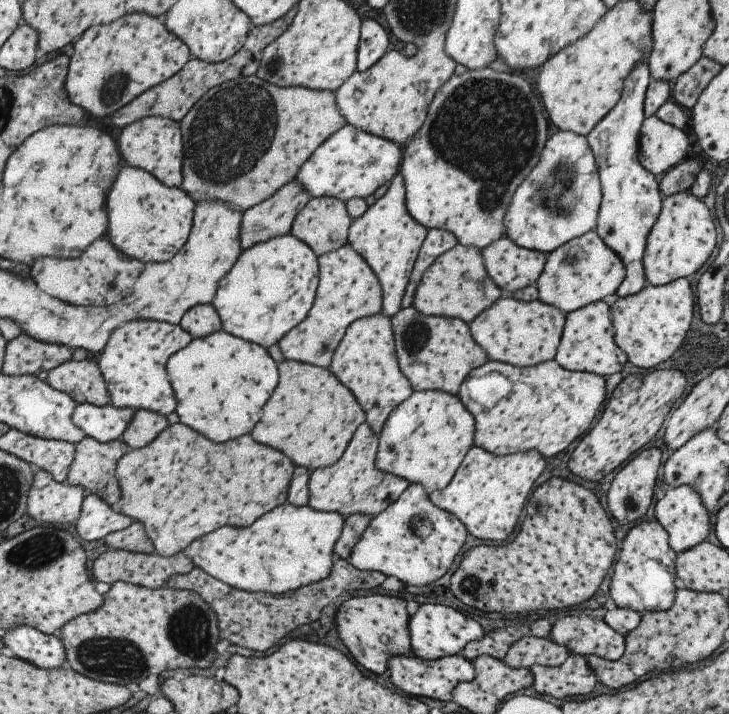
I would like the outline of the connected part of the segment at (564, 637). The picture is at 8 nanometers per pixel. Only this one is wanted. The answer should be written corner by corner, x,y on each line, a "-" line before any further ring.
562,616
552,626
549,639
568,648
570,654
586,658
597,655
605,660
619,660
625,652
625,638
598,618

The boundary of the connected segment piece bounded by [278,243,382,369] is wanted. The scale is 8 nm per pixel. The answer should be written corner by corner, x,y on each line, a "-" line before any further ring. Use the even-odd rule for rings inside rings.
350,244
318,257
319,284
308,316
279,342
285,360
329,369
346,330
357,320
380,313
382,288
366,260

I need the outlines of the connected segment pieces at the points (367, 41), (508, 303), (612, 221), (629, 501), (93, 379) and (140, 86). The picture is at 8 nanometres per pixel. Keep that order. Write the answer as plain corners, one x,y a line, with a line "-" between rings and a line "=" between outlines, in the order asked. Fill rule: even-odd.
364,20
357,53
357,71
364,72
385,56
390,46
388,32
376,20
=
507,295
496,300
469,325
472,339
487,353
489,361
528,367
555,359
562,338
565,314
541,301
518,301
=
647,58
638,60
624,80
622,96
616,106
587,135
599,171
602,192
595,230
606,246
622,260
626,270
624,281
614,298
633,296
647,286
643,255
650,230
658,220
663,202
655,175
643,168
638,160
641,127
646,119
645,96
651,80
=
648,448
642,450
636,458
632,458
612,481
612,486
608,491
608,508
612,516
620,522
620,524
632,524
636,520
644,519
644,515
648,512
652,497
654,496
654,488
656,480
658,480
658,469
662,464
662,452
658,448
=
91,357
82,362
71,359
52,368
46,382
51,388
68,394
77,405
89,403
102,407
110,403
100,368
=
126,14
108,26
92,26
74,42
72,50
74,54
65,79
67,98
96,118
110,117
136,96
174,77
192,59
188,46
148,14

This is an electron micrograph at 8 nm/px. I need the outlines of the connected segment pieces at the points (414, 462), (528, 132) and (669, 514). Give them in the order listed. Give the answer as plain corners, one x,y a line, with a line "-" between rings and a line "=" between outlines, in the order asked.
440,390
414,391
390,414
378,438
374,464
408,483
420,484
428,495
450,484
466,454
474,447
475,419
457,395
=
492,68
473,69
464,72
464,74
454,74
446,84
438,88
438,92
427,111
426,120
417,134
402,147
402,162
400,162
399,173
404,180
404,190
406,190
406,210
411,218
420,223
426,229
443,229
452,232
459,244
474,246
482,250
496,240
503,238
505,235
504,216
506,210
512,202
512,196
516,188
524,182
524,178
532,172
532,168
538,164
540,154
548,141
548,117
545,113
544,106
540,96
534,92
530,82
523,78
519,72
496,72
=
685,485
672,487
664,498
656,503
654,510
655,520
666,530
668,544
677,554
707,541
710,534
710,510
706,509
700,494
694,488

